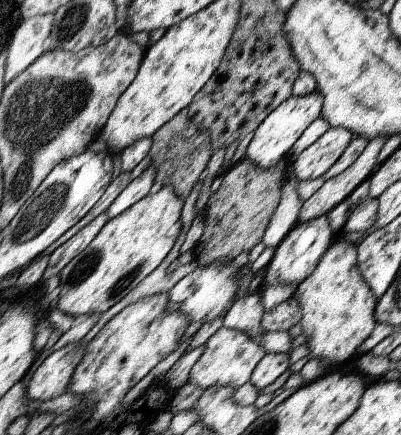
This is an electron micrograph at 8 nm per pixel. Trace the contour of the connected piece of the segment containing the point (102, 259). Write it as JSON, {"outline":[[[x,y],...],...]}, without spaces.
{"outline":[[[168,185],[110,219],[88,248],[80,251],[59,274],[57,305],[60,311],[68,313],[68,291],[72,291],[70,313],[84,313],[88,309],[102,313],[124,303],[128,293],[161,265],[172,251],[182,231],[183,221],[180,218],[184,204],[185,199],[176,195],[174,187]]]}

